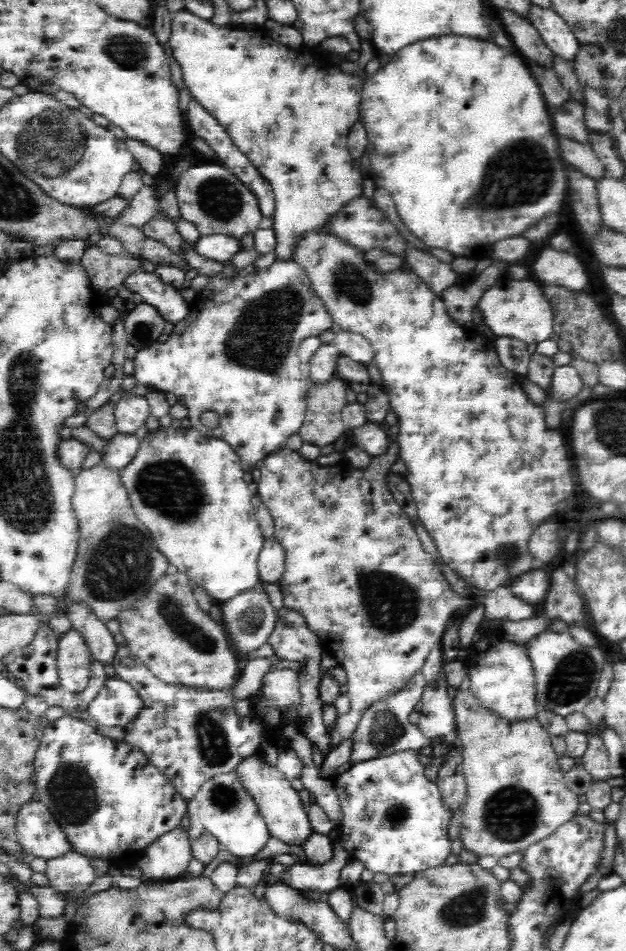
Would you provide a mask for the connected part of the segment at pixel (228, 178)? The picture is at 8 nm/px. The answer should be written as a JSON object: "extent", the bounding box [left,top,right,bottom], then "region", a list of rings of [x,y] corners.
{"extent":[175,162,263,240],"region":[[[202,162],[184,170],[180,174],[175,195],[181,219],[192,222],[202,236],[228,234],[242,240],[244,234],[258,230],[263,217],[255,194],[219,162]]]}

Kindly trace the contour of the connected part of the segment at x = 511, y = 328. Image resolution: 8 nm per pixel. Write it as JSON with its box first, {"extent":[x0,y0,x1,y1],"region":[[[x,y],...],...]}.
{"extent":[477,276,553,348],"region":[[[506,276],[498,278],[494,286],[482,294],[477,304],[483,322],[493,332],[493,337],[517,338],[531,348],[538,342],[549,339],[553,333],[552,305],[542,290],[543,285],[533,277],[521,281],[511,281]]]}

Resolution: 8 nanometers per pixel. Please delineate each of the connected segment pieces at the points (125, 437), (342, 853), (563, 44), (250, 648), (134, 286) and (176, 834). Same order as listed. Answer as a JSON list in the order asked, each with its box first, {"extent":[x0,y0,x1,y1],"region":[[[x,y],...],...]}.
[{"extent":[101,433,139,471],"region":[[[116,433],[101,452],[103,462],[122,471],[134,460],[139,442],[136,435]]]},{"extent":[280,840,350,896],"region":[[[335,840],[332,858],[327,863],[316,866],[308,865],[306,862],[294,863],[282,874],[280,884],[296,889],[300,896],[306,896],[310,890],[320,892],[324,896],[334,888],[343,886],[340,883],[340,872],[349,859],[350,856],[344,847]]]},{"extent":[526,3,579,64],"region":[[[532,3],[526,19],[538,31],[542,41],[554,55],[570,64],[575,62],[579,52],[579,40],[557,12]]]},{"extent":[219,589,277,659],"region":[[[248,589],[231,600],[219,604],[223,612],[220,622],[224,627],[227,640],[230,642],[233,652],[240,659],[242,656],[252,654],[252,652],[255,652],[256,649],[259,649],[260,646],[266,643],[267,638],[271,636],[271,632],[275,628],[275,614],[277,610],[272,607],[263,589]]]},{"extent":[122,269,189,325],"region":[[[137,269],[126,276],[122,285],[131,295],[136,293],[143,302],[155,306],[160,316],[174,325],[188,316],[189,303],[180,295],[180,291],[162,282],[154,272]]]},{"extent":[138,826,192,881],"region":[[[178,826],[147,846],[139,854],[138,865],[145,880],[163,881],[182,877],[192,858],[188,833]]]}]

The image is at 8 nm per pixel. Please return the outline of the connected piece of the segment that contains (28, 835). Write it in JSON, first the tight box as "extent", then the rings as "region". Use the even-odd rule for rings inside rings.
{"extent":[15,800,72,861],"region":[[[32,800],[21,806],[15,829],[20,848],[32,858],[50,861],[72,852],[65,831],[40,801]]]}

